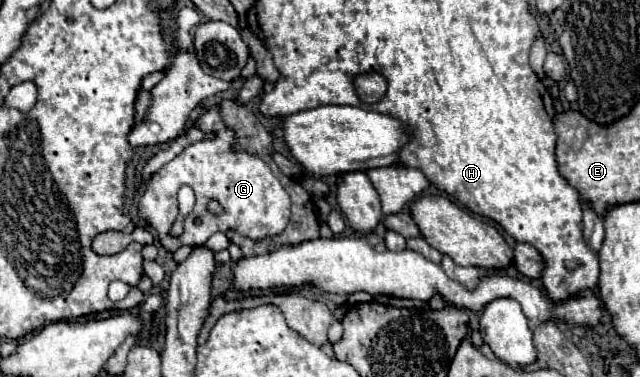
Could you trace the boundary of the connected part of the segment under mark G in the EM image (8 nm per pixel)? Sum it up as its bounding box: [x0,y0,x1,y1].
[138,106,290,254]

